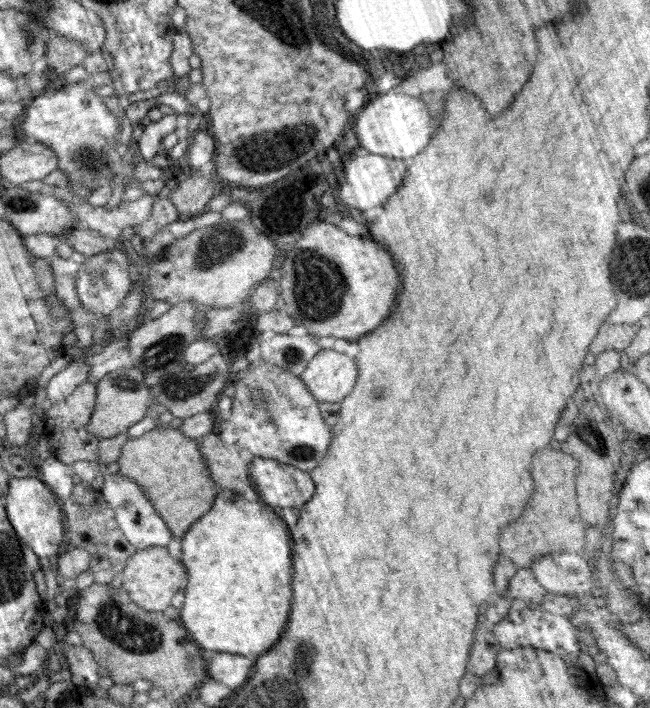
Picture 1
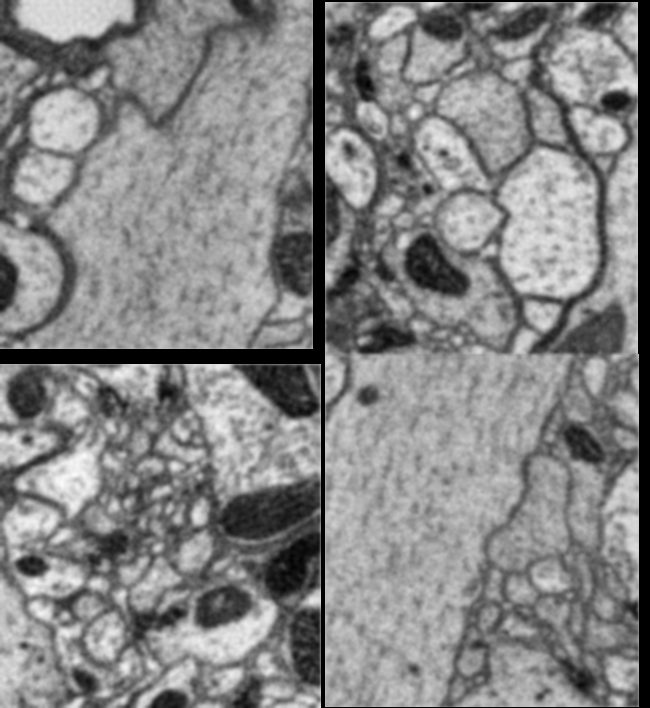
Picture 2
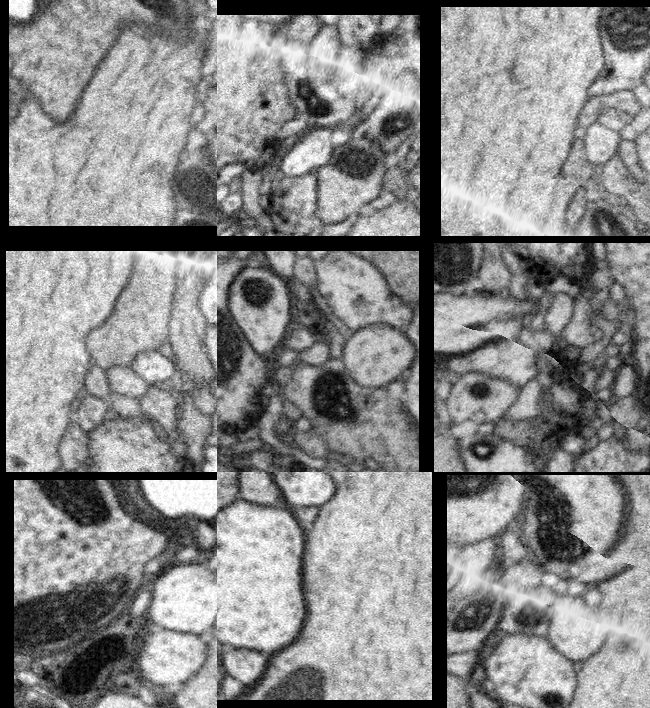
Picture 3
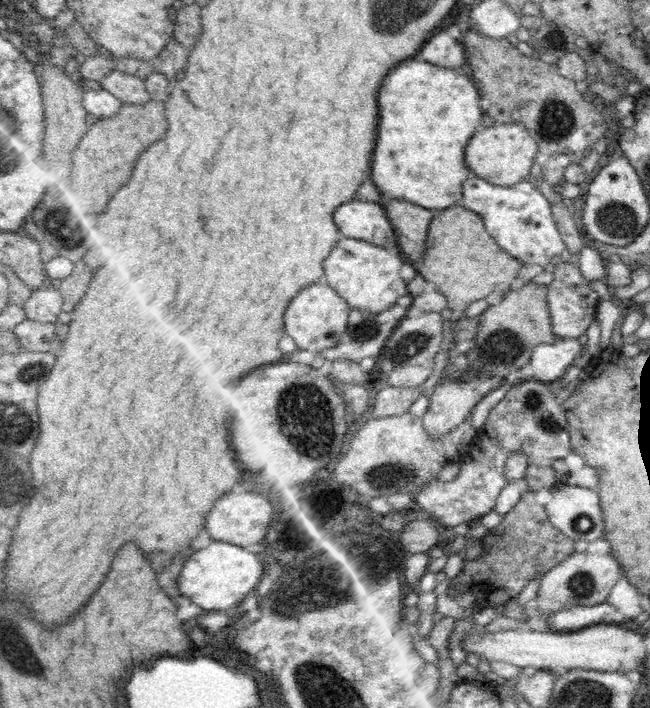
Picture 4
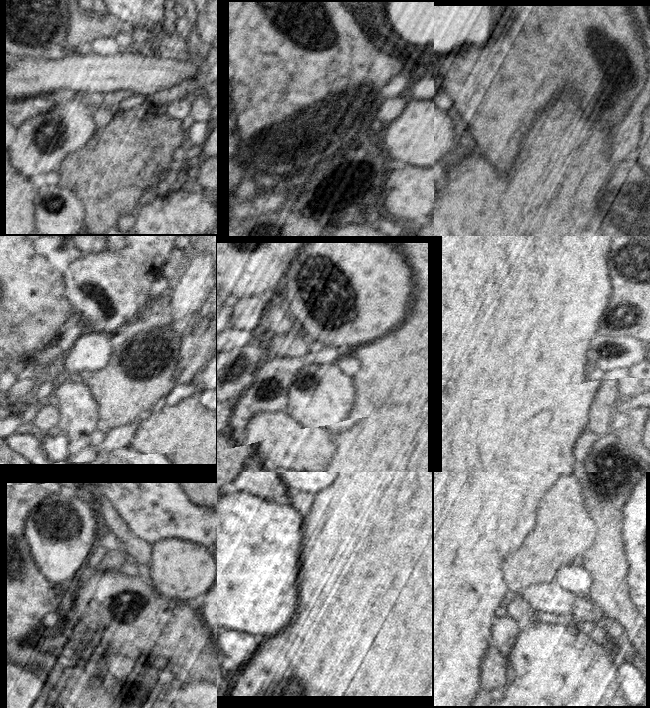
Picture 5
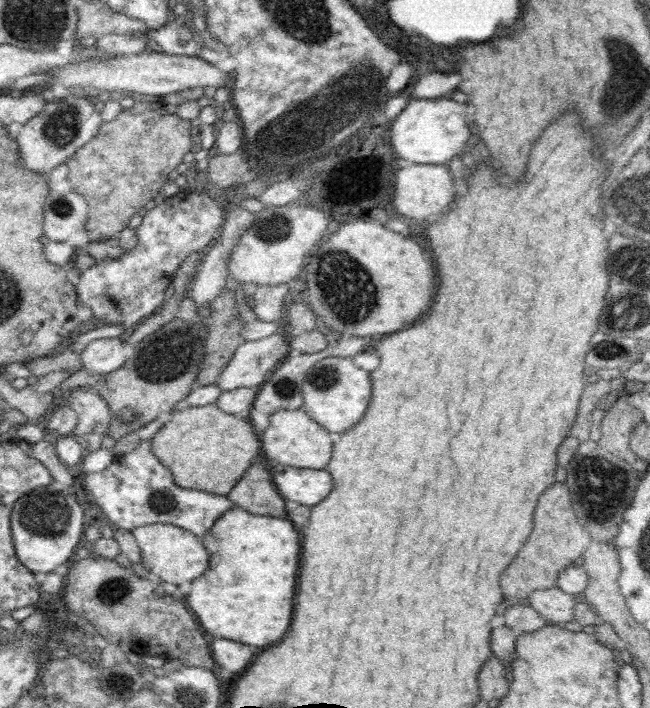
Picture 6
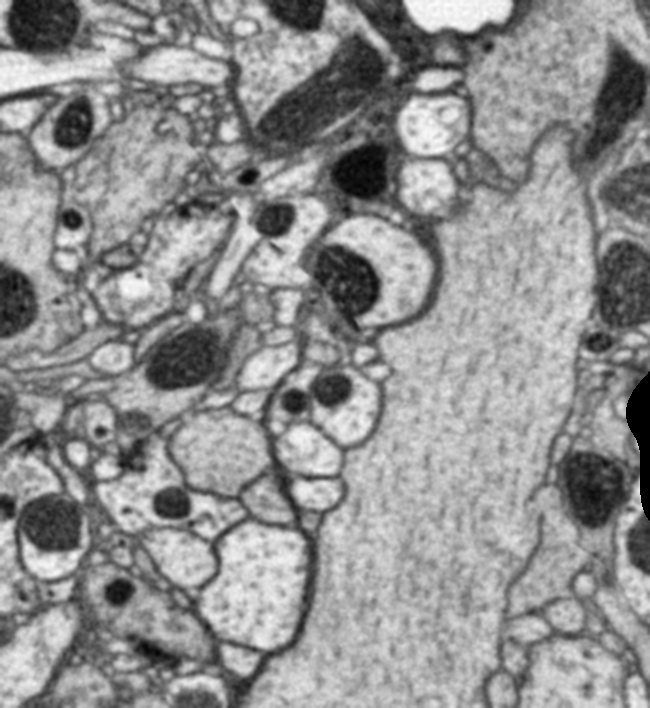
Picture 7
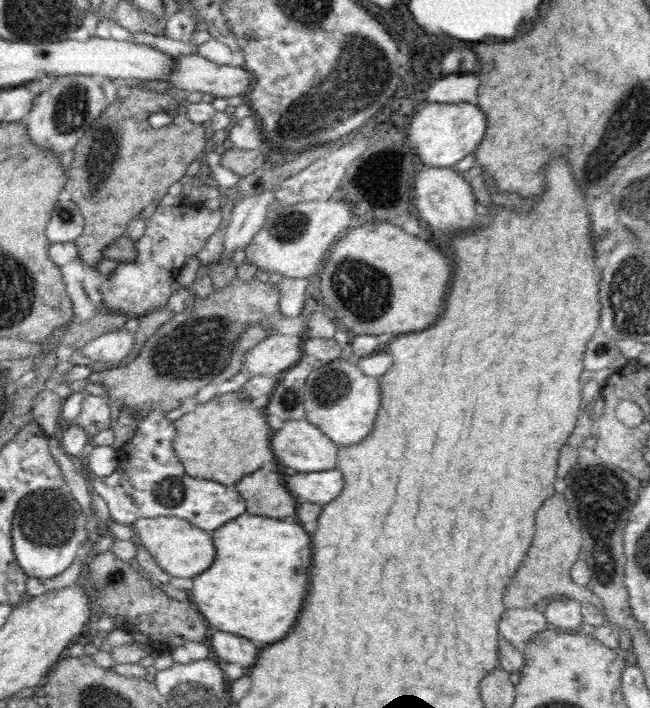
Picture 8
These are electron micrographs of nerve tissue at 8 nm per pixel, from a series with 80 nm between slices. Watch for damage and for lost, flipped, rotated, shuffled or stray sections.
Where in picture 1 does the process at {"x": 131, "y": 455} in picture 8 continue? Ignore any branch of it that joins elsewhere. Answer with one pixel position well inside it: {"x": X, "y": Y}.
{"x": 134, "y": 512}

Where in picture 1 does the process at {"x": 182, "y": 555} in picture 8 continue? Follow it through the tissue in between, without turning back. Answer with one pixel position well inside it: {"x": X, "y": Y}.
{"x": 152, "y": 578}

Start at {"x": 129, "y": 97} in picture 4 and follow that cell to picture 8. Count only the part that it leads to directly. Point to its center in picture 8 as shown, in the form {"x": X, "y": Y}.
{"x": 562, "y": 615}

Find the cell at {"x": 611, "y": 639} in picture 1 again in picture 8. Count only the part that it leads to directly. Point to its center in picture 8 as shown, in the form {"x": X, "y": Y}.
{"x": 640, "y": 701}

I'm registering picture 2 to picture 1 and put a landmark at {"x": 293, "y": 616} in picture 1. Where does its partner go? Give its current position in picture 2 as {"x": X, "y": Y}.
{"x": 606, "y": 264}

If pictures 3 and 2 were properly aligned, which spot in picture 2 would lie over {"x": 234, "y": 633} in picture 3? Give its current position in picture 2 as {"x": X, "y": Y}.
{"x": 532, "y": 281}

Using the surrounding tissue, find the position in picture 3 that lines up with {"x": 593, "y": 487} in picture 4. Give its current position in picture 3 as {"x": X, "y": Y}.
{"x": 250, "y": 25}

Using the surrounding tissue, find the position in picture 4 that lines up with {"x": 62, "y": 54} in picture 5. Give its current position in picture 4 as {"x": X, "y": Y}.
{"x": 554, "y": 669}

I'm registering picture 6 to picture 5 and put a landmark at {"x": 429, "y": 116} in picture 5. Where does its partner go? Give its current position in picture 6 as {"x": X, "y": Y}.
{"x": 426, "y": 113}

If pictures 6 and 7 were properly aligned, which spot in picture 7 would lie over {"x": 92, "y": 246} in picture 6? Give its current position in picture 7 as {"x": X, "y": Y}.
{"x": 99, "y": 254}

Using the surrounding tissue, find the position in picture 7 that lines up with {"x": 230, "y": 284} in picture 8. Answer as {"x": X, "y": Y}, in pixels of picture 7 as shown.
{"x": 237, "y": 292}

